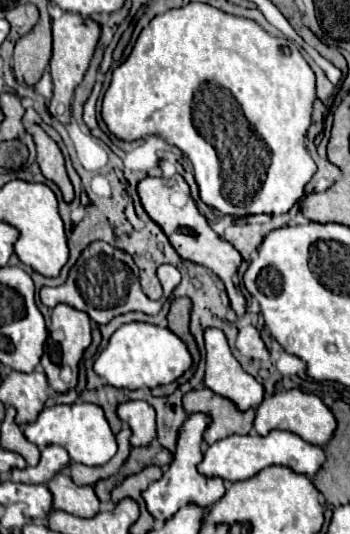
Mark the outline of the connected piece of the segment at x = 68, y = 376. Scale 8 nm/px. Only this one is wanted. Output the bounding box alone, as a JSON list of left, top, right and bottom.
[42,305,90,393]

